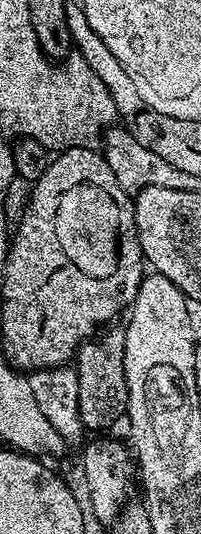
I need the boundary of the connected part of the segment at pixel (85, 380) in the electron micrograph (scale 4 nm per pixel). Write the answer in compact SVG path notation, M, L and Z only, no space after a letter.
M120 328L107 330L105 329L95 340L81 344L80 349L74 355L74 369L78 380L78 412L82 416L84 429L88 432L111 431L108 429L119 418L121 421L128 409L124 331Z

